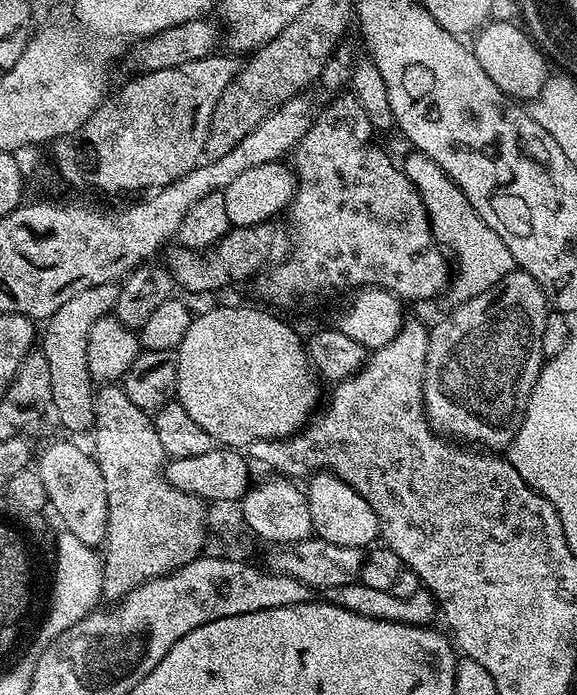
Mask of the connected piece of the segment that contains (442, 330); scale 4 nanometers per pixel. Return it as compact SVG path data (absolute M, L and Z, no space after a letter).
M513 270L508 272L490 290L470 298L466 302L455 305L451 309L453 312L449 316L444 316L436 325L431 325L428 334L428 345L426 346L426 374L422 378L422 394L424 395L424 412L428 416L430 426L435 432L447 434L453 441L463 442L468 446L479 446L484 450L504 450L515 438L516 432L522 426L526 406L530 402L530 394L536 385L536 379L541 368L546 363L546 357L542 350L542 326L546 326L546 318L550 311L547 295L542 286L530 273L523 270Z

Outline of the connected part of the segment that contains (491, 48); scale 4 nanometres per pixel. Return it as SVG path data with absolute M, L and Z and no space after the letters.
M493 19L485 23L484 27L475 33L474 51L478 66L486 70L490 82L494 82L494 86L498 86L498 90L502 90L505 97L516 102L531 102L549 78L549 61L532 36L520 24L519 26L512 20Z

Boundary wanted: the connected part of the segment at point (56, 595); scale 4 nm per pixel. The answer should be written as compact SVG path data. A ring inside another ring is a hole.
M67 530L55 537L56 542L56 565L51 581L50 594L52 605L48 608L48 617L40 628L41 641L56 640L74 622L86 618L91 612L97 611L102 597L102 574L104 573L104 561L101 553L95 547L79 538L74 538Z

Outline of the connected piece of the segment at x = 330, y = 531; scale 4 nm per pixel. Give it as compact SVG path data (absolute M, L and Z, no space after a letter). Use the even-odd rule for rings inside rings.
M316 472L307 477L306 495L310 506L312 530L315 535L326 542L334 542L334 546L354 546L367 549L380 540L380 523L378 514L370 510L370 502L351 488L342 478L332 472Z

